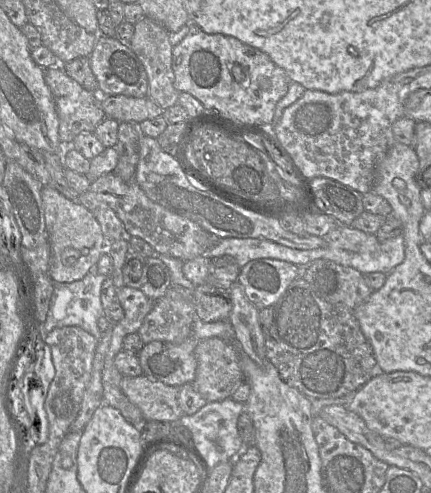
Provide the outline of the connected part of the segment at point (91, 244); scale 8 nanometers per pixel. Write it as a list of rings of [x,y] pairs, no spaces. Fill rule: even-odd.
[[[43,186],[41,200],[50,246],[48,274],[55,283],[71,283],[81,280],[105,252],[105,237],[94,214],[79,203],[67,199],[56,189]]]

